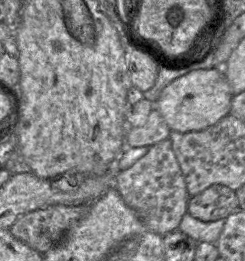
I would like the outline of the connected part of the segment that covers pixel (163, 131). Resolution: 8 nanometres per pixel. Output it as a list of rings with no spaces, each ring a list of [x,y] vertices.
[[[153,108],[146,123],[141,127],[128,128],[126,147],[151,146],[168,139],[171,130],[156,108]]]

